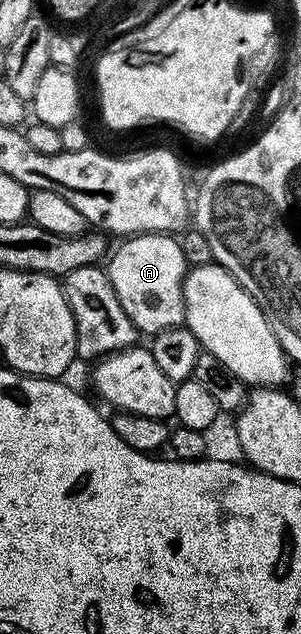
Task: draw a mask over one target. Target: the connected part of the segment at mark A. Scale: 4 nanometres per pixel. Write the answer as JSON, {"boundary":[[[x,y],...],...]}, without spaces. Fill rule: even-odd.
{"boundary":[[[141,232],[139,236],[130,236],[116,253],[111,253],[106,264],[110,278],[110,286],[114,286],[114,294],[118,294],[118,302],[122,302],[122,310],[130,314],[130,322],[134,322],[137,333],[155,334],[162,330],[178,328],[184,324],[184,275],[190,265],[182,254],[182,246],[175,235],[162,232]]]}

